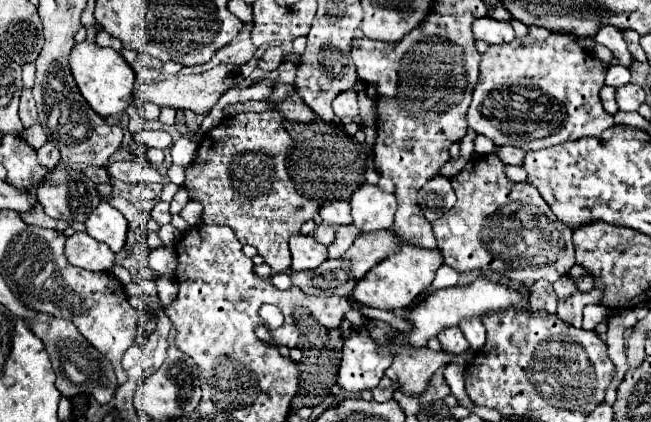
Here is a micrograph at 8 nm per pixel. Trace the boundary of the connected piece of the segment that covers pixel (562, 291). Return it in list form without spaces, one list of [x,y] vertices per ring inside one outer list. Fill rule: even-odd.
[[[568,274],[554,282],[554,292],[556,292],[558,300],[568,300],[572,296],[572,292],[576,292],[576,290],[578,290],[576,280],[572,276],[568,276]]]

